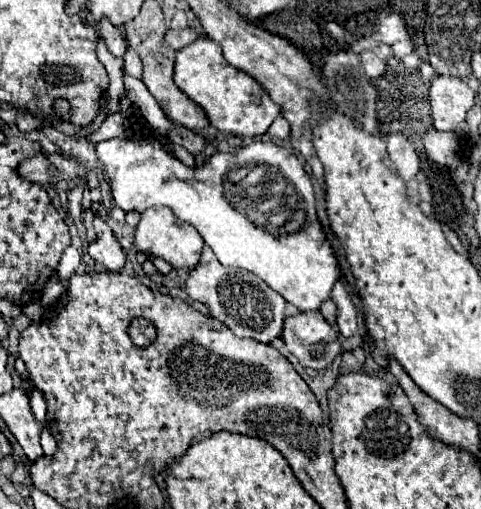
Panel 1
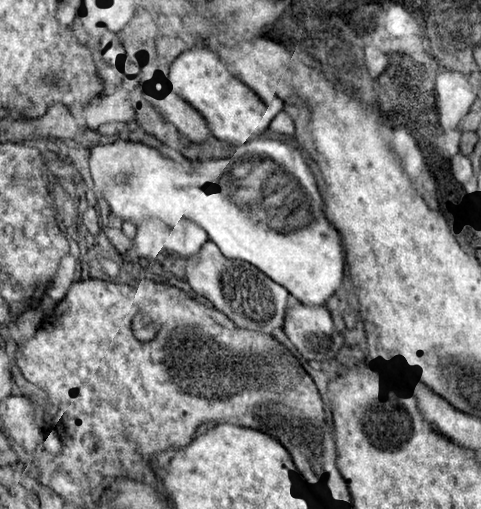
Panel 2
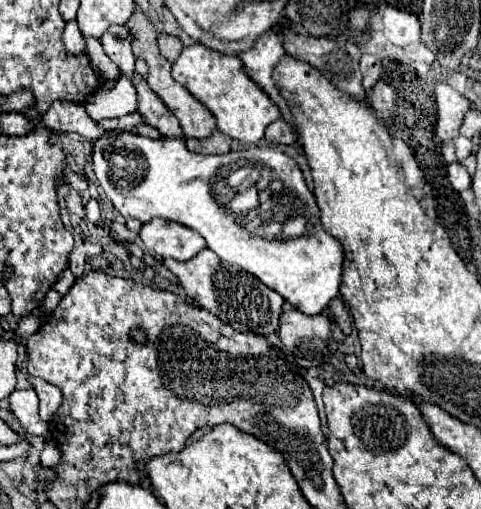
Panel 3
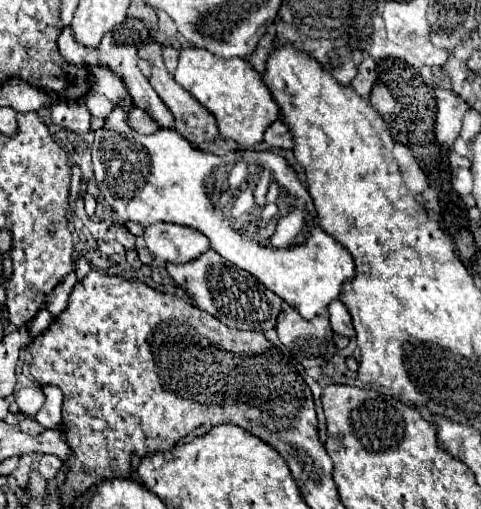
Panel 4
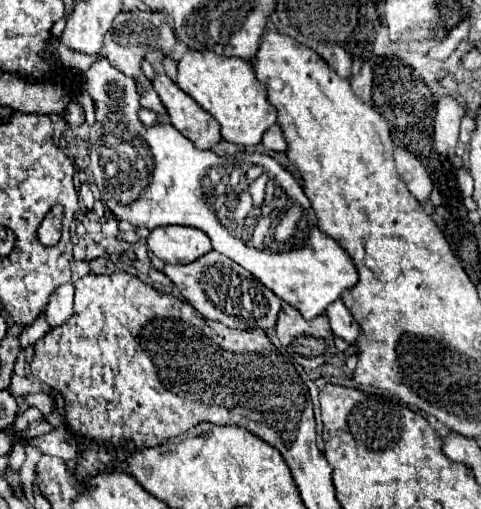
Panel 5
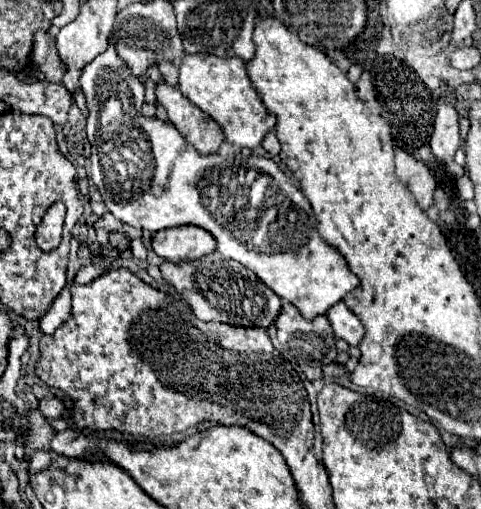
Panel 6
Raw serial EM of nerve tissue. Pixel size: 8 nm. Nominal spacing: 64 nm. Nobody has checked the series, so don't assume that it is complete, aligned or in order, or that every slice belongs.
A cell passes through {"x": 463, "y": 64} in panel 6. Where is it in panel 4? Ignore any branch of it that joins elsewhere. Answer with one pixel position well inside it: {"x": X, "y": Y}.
{"x": 477, "y": 61}

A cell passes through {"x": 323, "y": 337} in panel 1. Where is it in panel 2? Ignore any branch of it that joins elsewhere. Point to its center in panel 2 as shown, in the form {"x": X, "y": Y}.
{"x": 311, "y": 329}

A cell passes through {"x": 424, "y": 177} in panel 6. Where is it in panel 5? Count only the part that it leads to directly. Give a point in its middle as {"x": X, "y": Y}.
{"x": 416, "y": 176}

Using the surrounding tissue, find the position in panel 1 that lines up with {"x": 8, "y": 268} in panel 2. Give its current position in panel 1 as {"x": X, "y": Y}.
{"x": 12, "y": 262}

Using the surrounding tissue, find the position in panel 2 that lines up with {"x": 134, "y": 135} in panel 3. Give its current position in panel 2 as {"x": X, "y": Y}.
{"x": 130, "y": 141}

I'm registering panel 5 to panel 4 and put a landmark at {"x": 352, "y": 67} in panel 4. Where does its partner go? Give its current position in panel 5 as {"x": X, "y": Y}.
{"x": 352, "y": 67}

